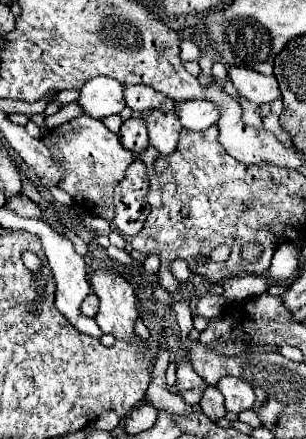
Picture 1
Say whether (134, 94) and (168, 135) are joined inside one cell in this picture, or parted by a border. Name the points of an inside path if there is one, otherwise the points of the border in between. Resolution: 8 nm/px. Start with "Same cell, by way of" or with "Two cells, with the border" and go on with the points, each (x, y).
Two cells, with the border (143, 115), (145, 113), (151, 112), (153, 109), (163, 109), (163, 111), (176, 110)

